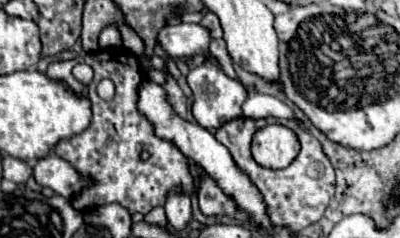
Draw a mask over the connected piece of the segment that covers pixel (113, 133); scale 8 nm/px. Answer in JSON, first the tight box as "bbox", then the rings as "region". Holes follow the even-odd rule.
{"bbox":[46,47,194,215],"region":[[[124,47],[98,49],[94,53],[82,53],[80,57],[70,61],[54,61],[48,65],[46,75],[52,79],[64,79],[72,91],[80,93],[84,85],[72,75],[72,67],[76,63],[88,63],[94,69],[94,79],[86,87],[92,101],[92,123],[80,135],[72,139],[62,139],[54,147],[54,153],[66,159],[82,175],[92,177],[92,173],[88,171],[90,169],[98,171],[100,179],[104,181],[96,181],[96,185],[84,189],[76,199],[72,199],[72,205],[76,205],[76,209],[80,211],[86,211],[116,201],[124,205],[130,213],[138,211],[146,215],[152,207],[164,205],[168,189],[176,185],[184,189],[184,193],[188,195],[194,193],[194,183],[188,171],[186,157],[180,153],[180,149],[174,143],[160,139],[154,133],[152,123],[138,111],[138,87],[144,79],[144,71],[140,67],[138,57]],[[102,79],[110,79],[116,85],[116,95],[112,101],[102,101],[96,93],[96,85]],[[144,149],[148,149],[150,153],[148,161],[140,161],[140,151]]]}

